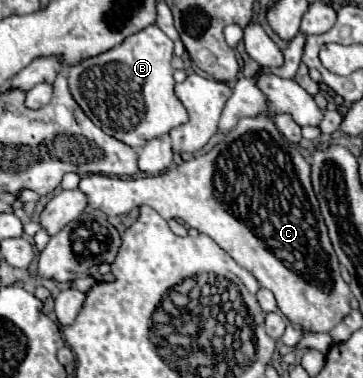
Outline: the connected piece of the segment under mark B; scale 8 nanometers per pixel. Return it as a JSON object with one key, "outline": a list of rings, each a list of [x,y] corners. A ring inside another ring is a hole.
{"outline":[[[148,26],[142,30],[142,34],[134,34],[134,38],[126,38],[122,46],[116,46],[114,50],[108,50],[106,54],[100,54],[98,58],[88,58],[82,62],[82,66],[70,66],[66,70],[68,74],[68,84],[74,100],[80,104],[80,108],[86,112],[86,116],[106,134],[114,136],[116,140],[140,148],[148,140],[158,138],[162,134],[168,134],[172,128],[184,124],[188,120],[188,112],[184,104],[178,100],[174,94],[174,78],[172,78],[172,40],[158,28],[158,26]]]}

